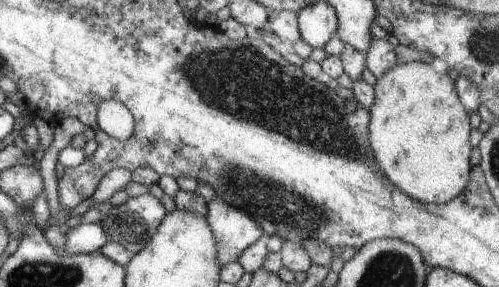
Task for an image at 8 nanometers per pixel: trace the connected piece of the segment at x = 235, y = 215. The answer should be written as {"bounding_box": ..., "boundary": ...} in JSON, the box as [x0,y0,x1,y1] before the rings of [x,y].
{"bounding_box":[206,194,267,266],"boundary":[[[215,194],[208,202],[206,218],[211,226],[218,249],[218,260],[222,266],[238,261],[245,249],[267,236],[254,217],[225,201],[221,194]]]}

